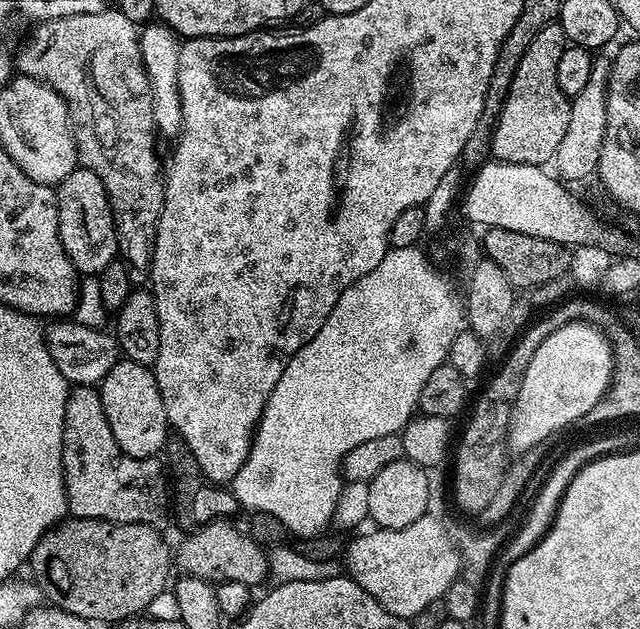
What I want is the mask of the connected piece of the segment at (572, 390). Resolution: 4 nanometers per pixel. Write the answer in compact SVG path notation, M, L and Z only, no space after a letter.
M572 322L553 330L528 362L519 392L514 396L506 443L520 454L549 441L562 428L579 424L605 394L613 370L611 343L602 328Z

